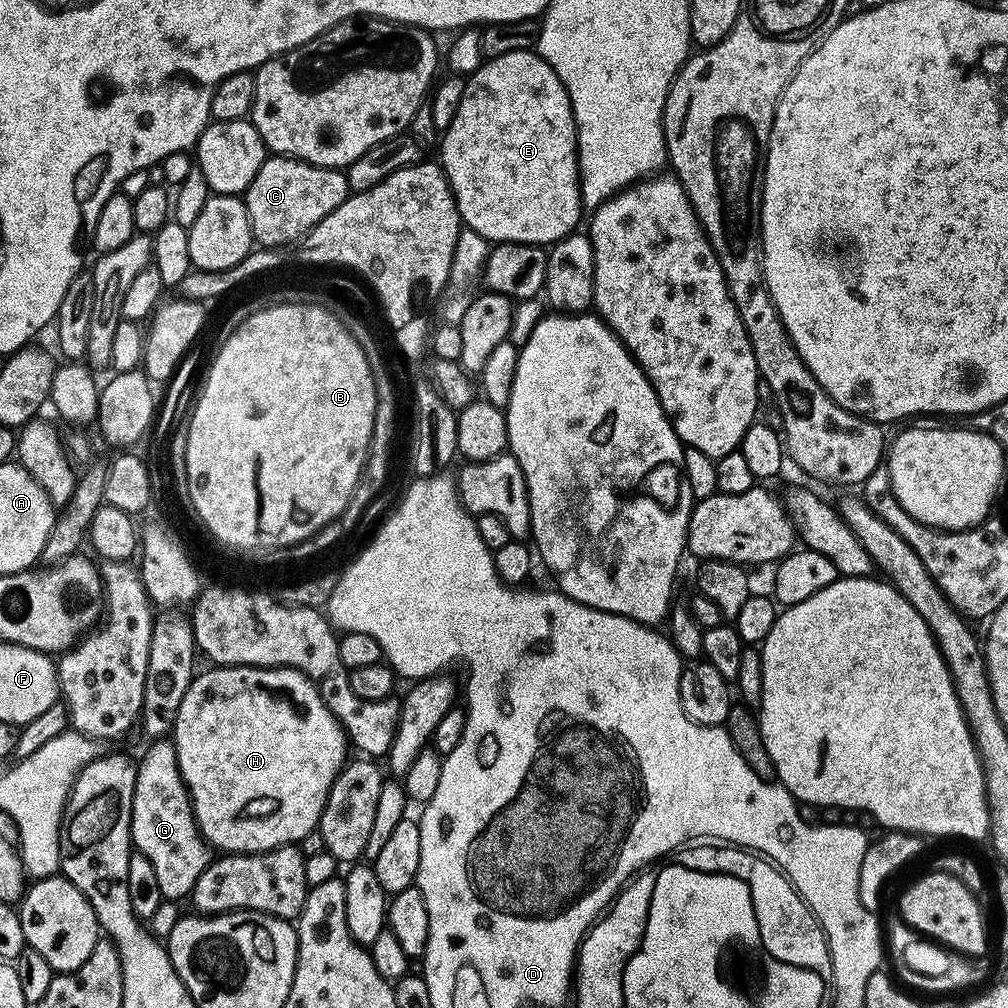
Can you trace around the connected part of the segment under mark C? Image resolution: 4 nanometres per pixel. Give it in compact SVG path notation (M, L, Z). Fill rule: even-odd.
M272 154L262 162L242 199L250 218L253 241L264 248L275 248L307 236L315 224L342 206L349 195L348 178L341 169L319 168L305 160Z

